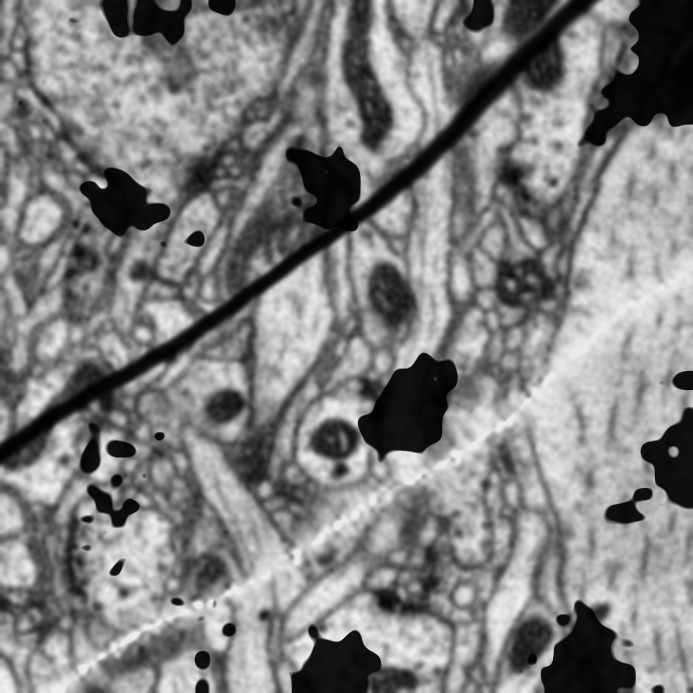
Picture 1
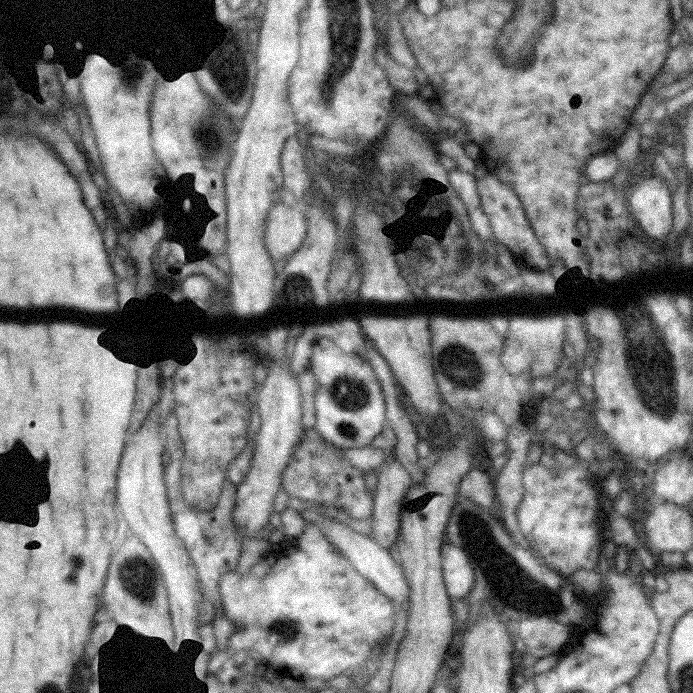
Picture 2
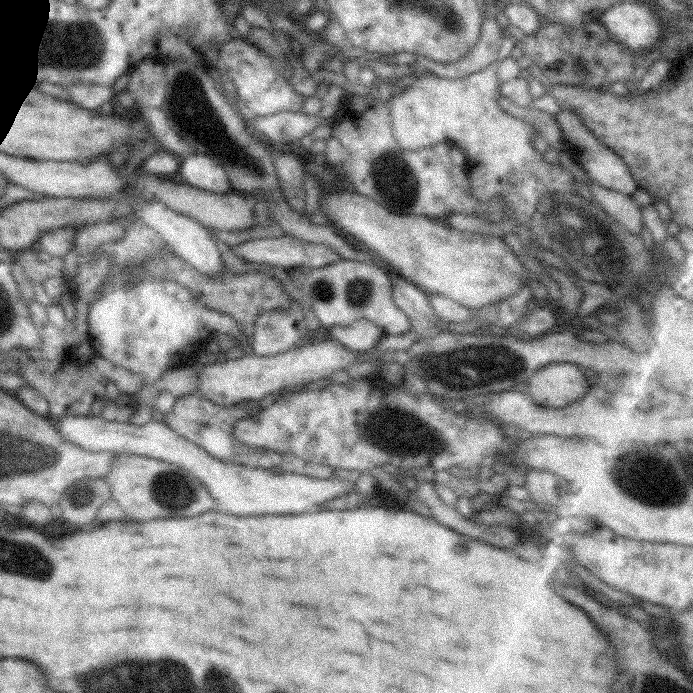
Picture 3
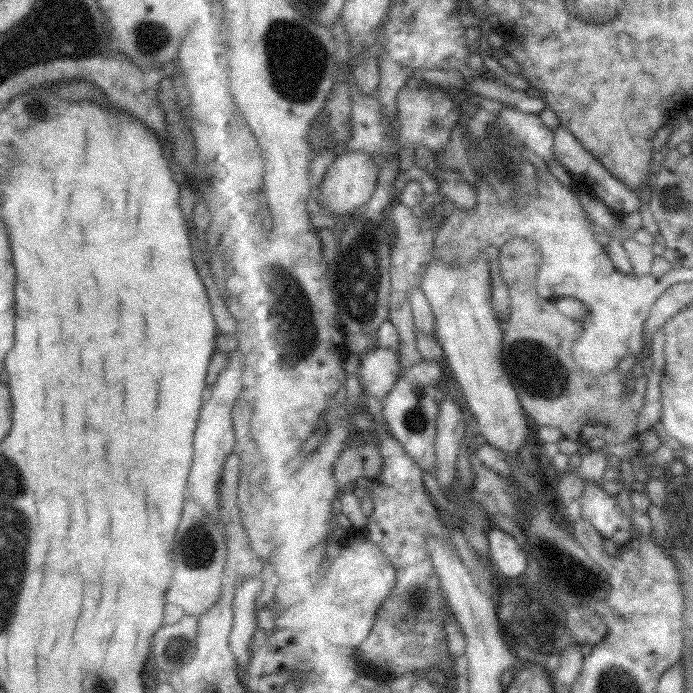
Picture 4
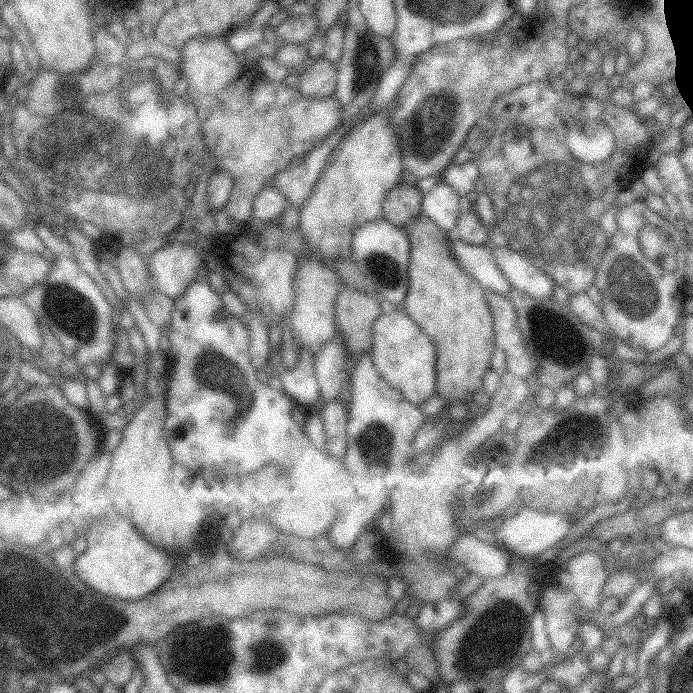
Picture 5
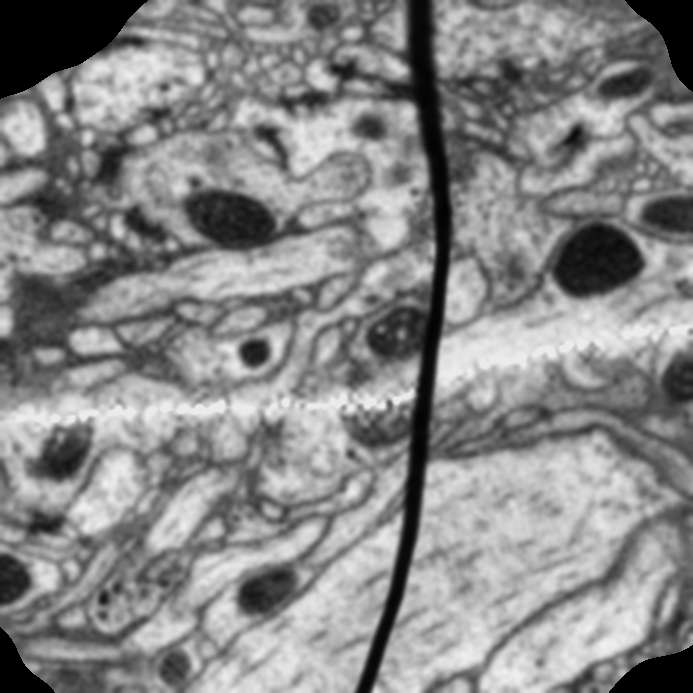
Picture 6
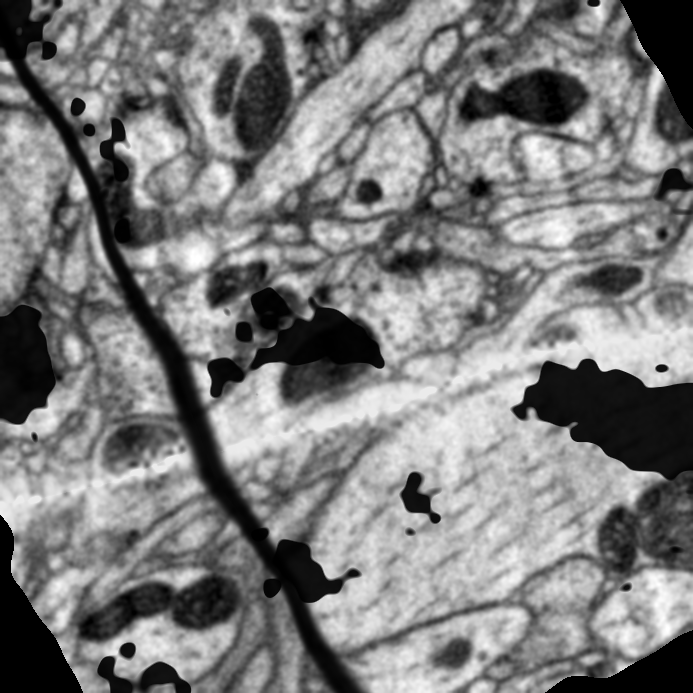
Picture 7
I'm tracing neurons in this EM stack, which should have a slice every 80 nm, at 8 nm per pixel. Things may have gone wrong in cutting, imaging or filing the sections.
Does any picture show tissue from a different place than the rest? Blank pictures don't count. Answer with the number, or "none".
5

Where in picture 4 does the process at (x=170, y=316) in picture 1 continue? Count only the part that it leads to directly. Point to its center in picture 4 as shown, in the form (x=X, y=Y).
(x=574, y=265)

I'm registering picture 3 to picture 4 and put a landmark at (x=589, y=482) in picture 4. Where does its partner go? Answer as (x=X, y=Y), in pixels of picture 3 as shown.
(x=287, y=107)

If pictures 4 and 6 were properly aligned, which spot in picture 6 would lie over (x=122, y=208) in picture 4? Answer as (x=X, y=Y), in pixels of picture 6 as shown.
(x=554, y=486)

